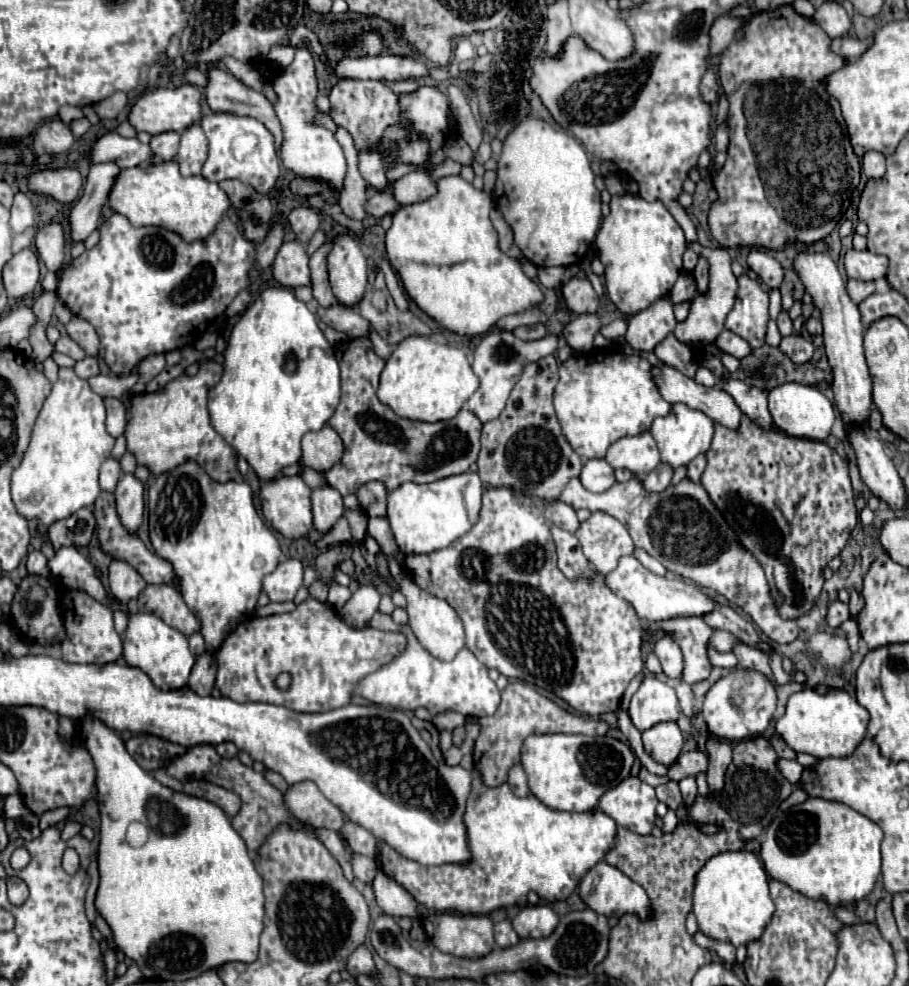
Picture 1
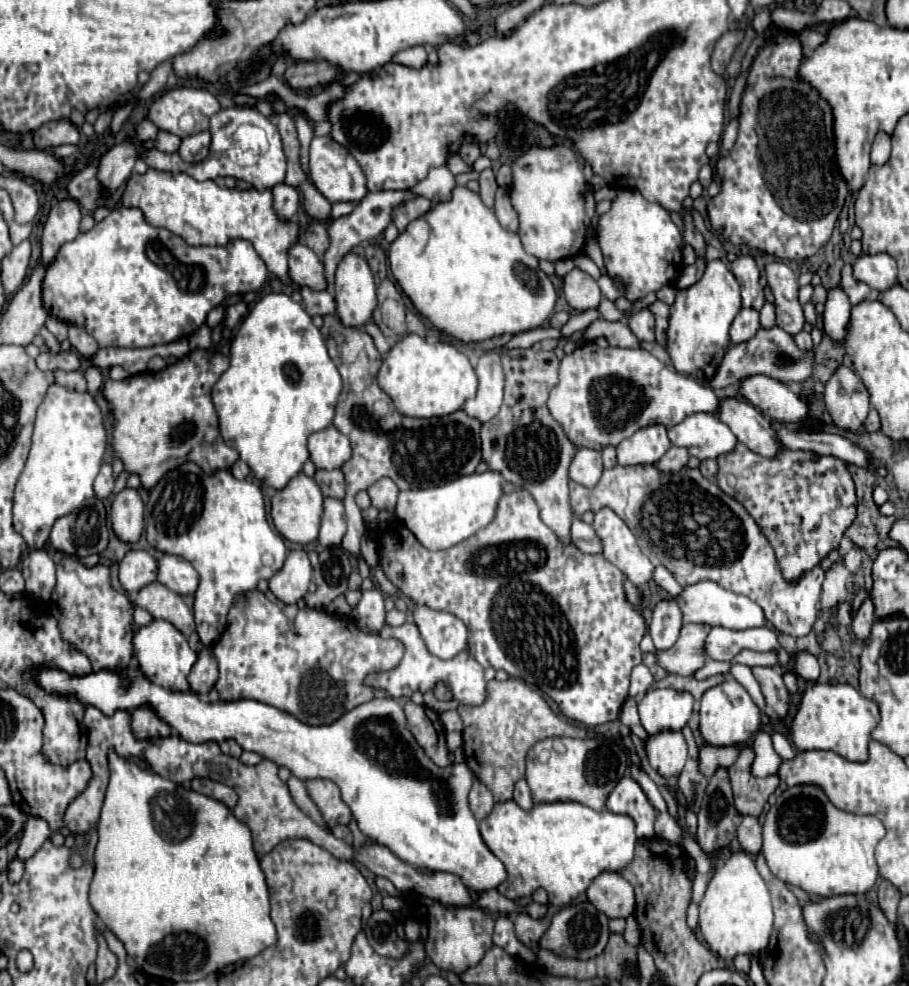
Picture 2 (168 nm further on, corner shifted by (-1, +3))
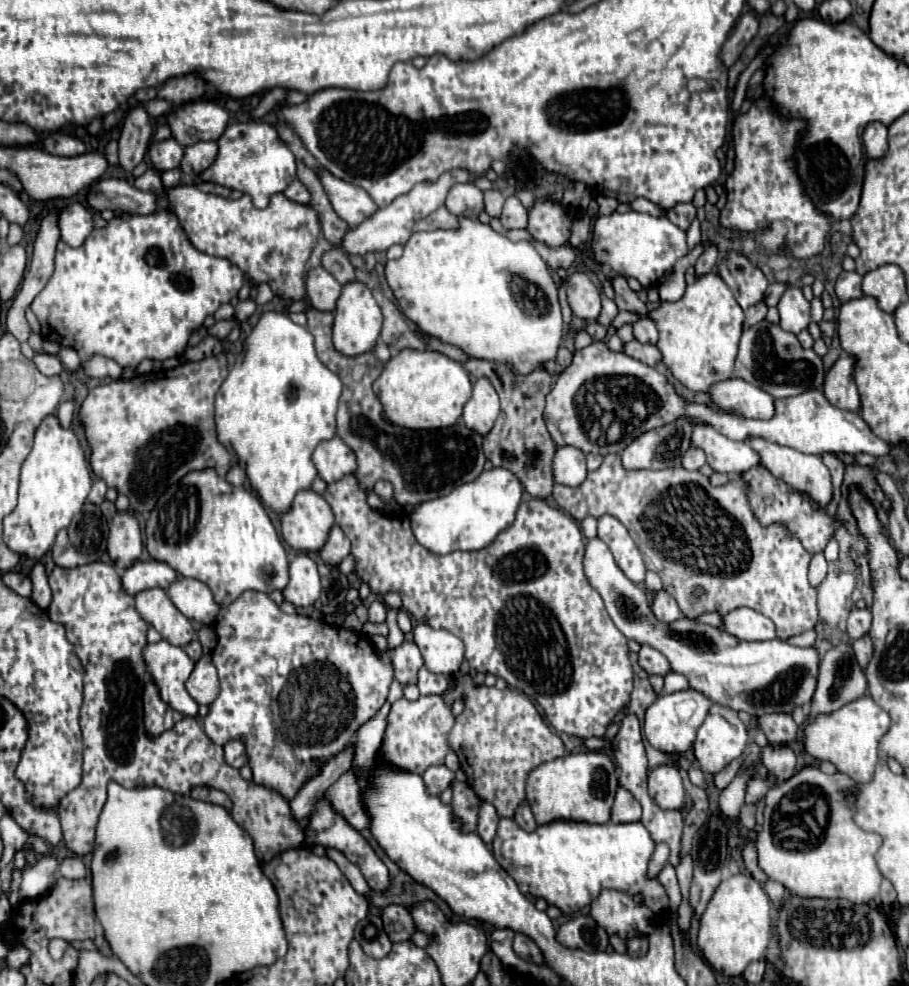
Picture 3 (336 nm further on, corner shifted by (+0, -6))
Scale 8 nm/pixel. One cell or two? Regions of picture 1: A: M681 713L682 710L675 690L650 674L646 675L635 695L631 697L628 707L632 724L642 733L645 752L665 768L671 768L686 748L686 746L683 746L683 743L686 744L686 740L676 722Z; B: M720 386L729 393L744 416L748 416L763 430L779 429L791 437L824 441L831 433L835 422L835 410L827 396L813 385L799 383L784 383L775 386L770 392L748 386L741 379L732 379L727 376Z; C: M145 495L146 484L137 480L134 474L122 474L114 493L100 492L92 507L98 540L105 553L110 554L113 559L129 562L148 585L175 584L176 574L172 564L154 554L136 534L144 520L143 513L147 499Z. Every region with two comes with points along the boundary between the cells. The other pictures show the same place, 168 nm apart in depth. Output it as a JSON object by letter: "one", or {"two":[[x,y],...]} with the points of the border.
{"A":{"two":[[675,721],[659,721],[645,729],[642,733]]},"B":{"two":[[768,392],[767,408],[776,428]]},"C":{"two":[[114,493],[115,511],[120,523],[128,531],[135,533]]}}

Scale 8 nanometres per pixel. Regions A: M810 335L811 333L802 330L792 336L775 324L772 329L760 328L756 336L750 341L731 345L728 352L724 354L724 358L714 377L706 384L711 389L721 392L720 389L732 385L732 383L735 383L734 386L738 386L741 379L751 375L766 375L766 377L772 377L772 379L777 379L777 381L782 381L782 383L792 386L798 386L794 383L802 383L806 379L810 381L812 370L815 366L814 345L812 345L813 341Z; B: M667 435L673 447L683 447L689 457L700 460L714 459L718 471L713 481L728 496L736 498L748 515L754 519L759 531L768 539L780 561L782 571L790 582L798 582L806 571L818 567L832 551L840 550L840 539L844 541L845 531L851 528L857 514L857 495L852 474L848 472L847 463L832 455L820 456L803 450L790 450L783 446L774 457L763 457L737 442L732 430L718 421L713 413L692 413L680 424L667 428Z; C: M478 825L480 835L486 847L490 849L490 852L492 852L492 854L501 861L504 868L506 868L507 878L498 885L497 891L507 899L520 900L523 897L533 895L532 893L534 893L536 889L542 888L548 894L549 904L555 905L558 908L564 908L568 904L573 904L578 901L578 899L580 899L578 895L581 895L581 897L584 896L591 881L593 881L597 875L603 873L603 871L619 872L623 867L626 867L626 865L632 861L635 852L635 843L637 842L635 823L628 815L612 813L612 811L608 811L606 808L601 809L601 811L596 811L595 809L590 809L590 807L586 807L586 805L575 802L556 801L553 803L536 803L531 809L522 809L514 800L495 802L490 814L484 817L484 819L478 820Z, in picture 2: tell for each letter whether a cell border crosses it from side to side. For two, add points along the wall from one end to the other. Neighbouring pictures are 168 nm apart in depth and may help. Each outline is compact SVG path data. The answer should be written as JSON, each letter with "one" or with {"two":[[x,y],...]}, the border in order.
{"A":{"two":[[794,336],[793,341],[799,348],[806,351],[812,350]]},"B":{"two":[[737,442],[730,451],[723,452],[714,459]]},"C":"one"}

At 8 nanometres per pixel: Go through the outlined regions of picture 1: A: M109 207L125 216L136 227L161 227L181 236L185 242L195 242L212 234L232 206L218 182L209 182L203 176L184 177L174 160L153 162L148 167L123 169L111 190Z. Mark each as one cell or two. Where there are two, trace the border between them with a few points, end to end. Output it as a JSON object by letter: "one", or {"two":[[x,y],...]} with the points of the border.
{"A":"one"}

